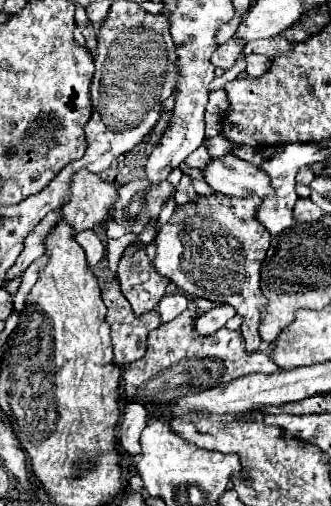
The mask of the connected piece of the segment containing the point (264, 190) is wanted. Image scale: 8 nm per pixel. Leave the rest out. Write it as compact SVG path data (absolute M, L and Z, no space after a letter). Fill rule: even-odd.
M236 156L214 158L204 168L204 176L216 192L222 192L226 196L274 196L274 188L270 188L270 178L260 172L258 166Z

